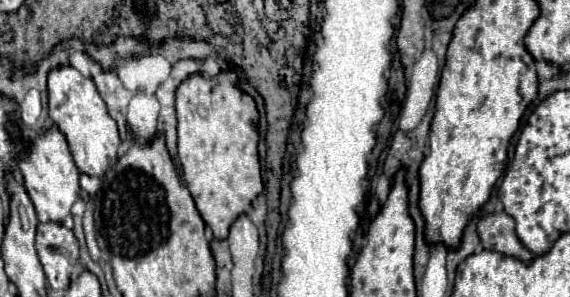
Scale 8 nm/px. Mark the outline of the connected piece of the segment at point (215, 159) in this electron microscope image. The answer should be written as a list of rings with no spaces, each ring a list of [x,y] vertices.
[[[239,68],[223,70],[211,78],[195,72],[177,88],[179,162],[183,180],[217,240],[227,238],[233,220],[247,212],[251,202],[263,192],[257,152],[259,110],[253,96],[239,90],[241,78]]]

